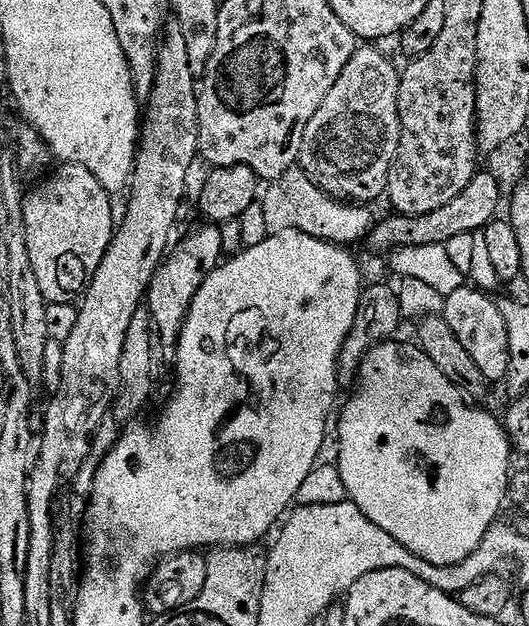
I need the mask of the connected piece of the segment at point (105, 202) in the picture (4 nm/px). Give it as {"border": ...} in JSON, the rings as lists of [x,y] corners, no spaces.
{"border":[[[62,163],[58,165],[58,170],[54,169],[48,175],[49,182],[45,182],[42,186],[37,186],[33,191],[26,193],[23,198],[23,220],[25,221],[25,239],[27,240],[27,252],[31,252],[31,268],[35,268],[35,277],[39,280],[39,288],[43,288],[43,296],[48,303],[62,302],[62,303],[76,303],[78,299],[84,295],[89,282],[93,279],[95,272],[102,263],[103,256],[106,255],[106,250],[110,246],[113,239],[113,232],[117,227],[116,217],[113,218],[113,201],[112,195],[107,191],[95,176],[91,175],[89,169],[77,163]]]}

